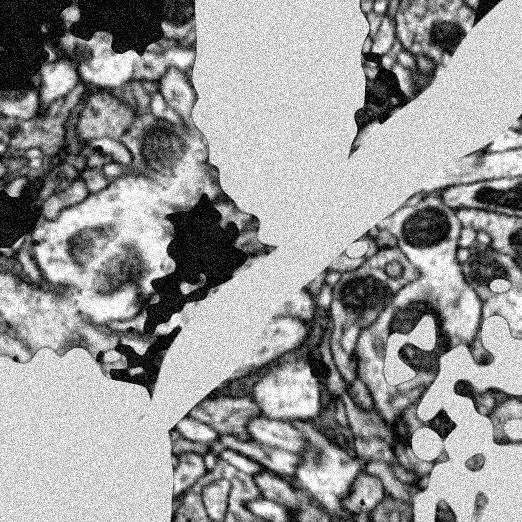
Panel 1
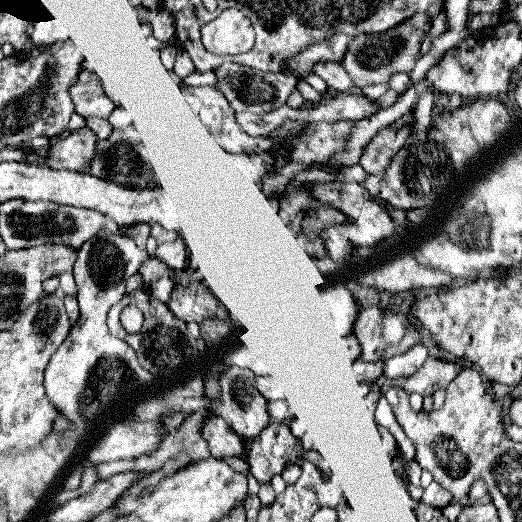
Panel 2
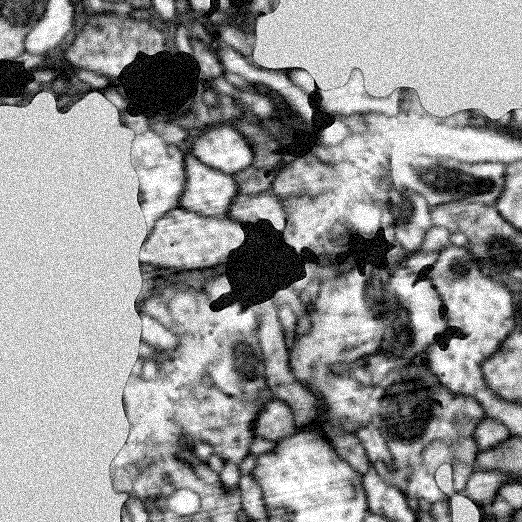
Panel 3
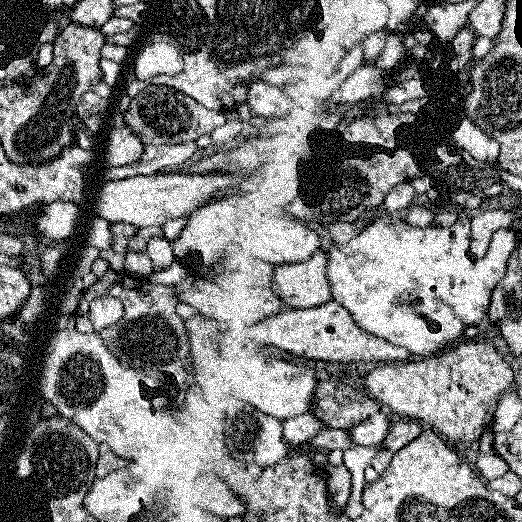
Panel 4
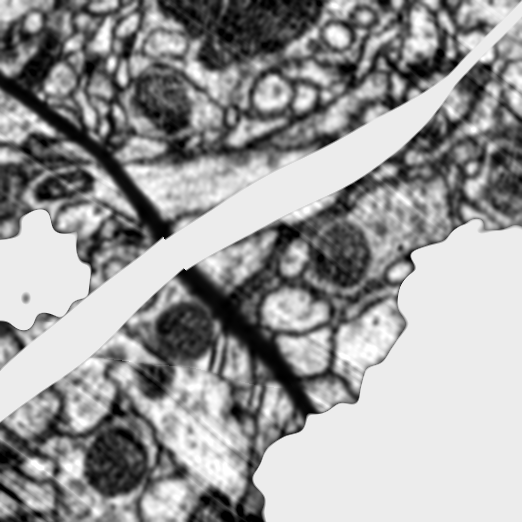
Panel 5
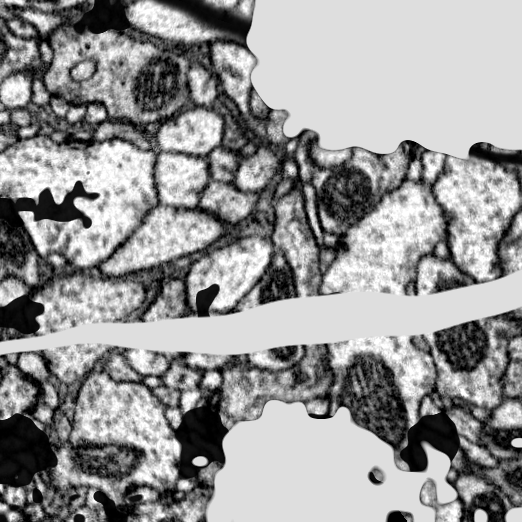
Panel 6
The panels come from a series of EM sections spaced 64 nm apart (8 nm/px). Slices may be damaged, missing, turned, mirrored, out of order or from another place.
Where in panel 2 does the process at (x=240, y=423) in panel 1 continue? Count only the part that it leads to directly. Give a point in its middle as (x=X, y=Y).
(x=368, y=329)

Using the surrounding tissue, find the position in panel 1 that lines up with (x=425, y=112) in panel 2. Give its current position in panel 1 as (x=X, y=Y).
(x=154, y=94)

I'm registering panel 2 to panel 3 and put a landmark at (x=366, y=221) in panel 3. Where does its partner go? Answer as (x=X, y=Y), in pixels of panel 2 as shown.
(x=130, y=324)

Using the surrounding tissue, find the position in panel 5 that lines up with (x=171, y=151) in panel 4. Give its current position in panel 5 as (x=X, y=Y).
(x=168, y=143)

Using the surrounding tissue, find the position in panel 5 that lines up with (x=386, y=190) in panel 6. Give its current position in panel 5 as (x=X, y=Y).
(x=142, y=336)

